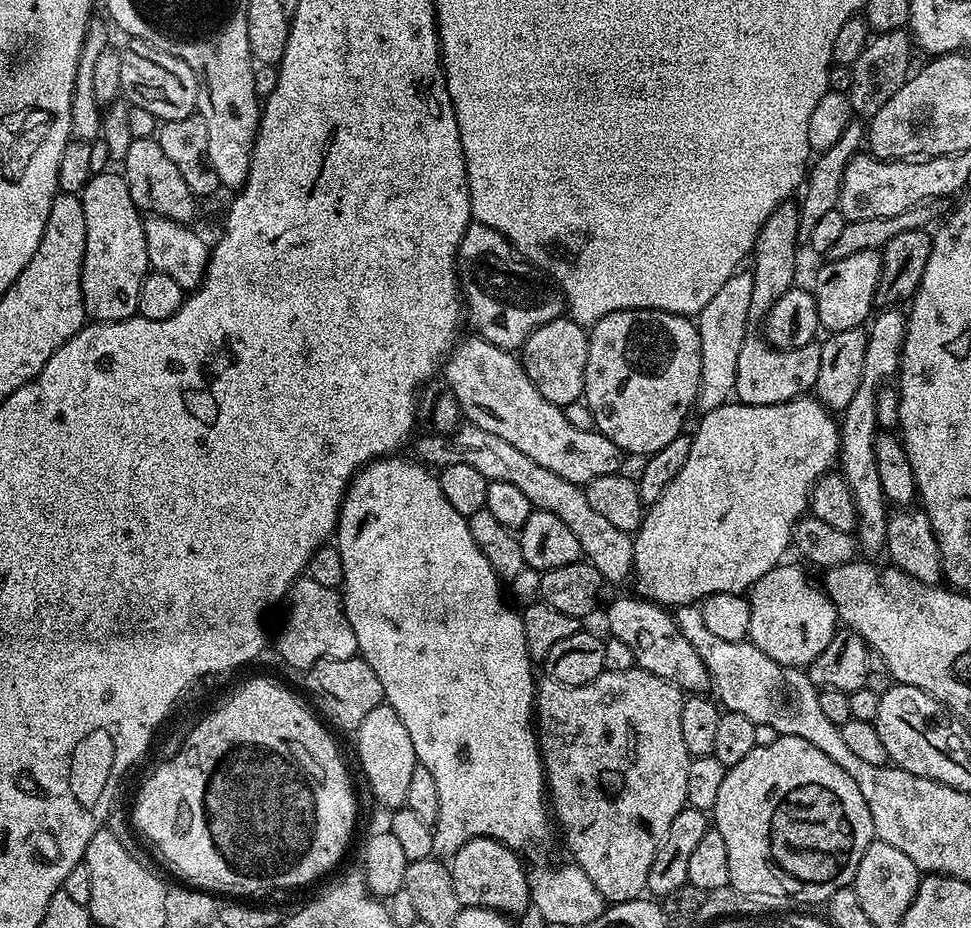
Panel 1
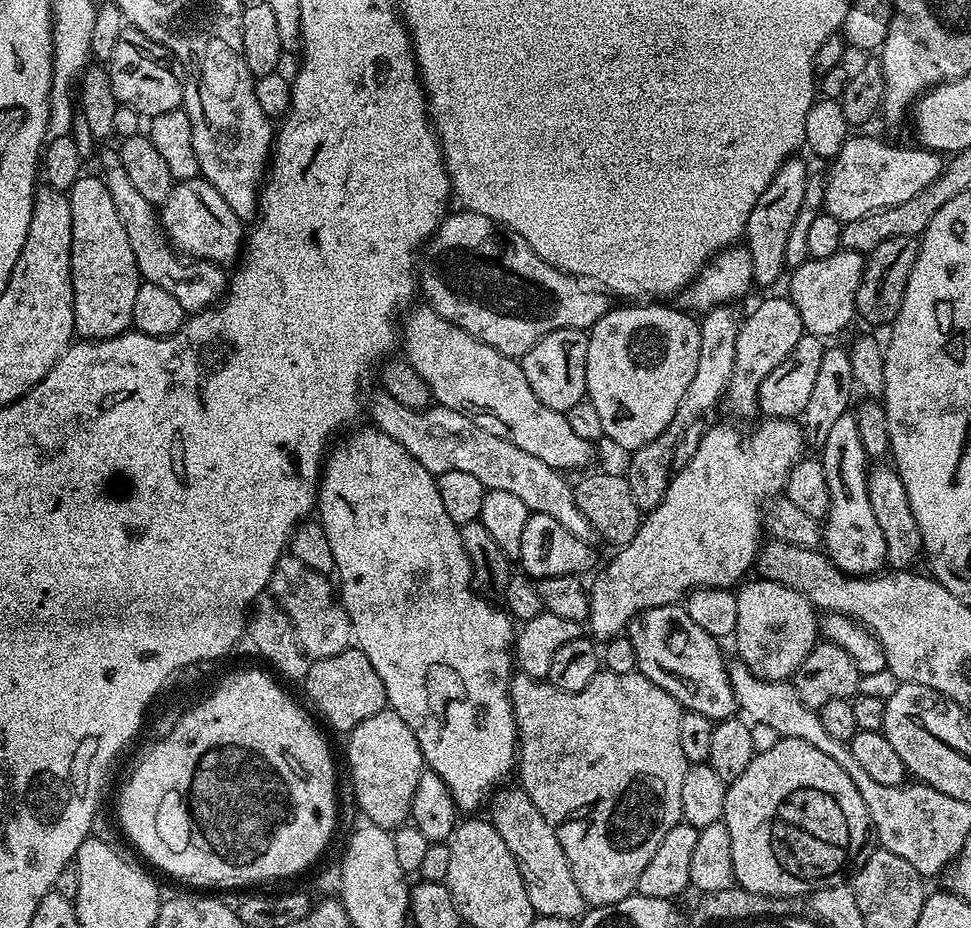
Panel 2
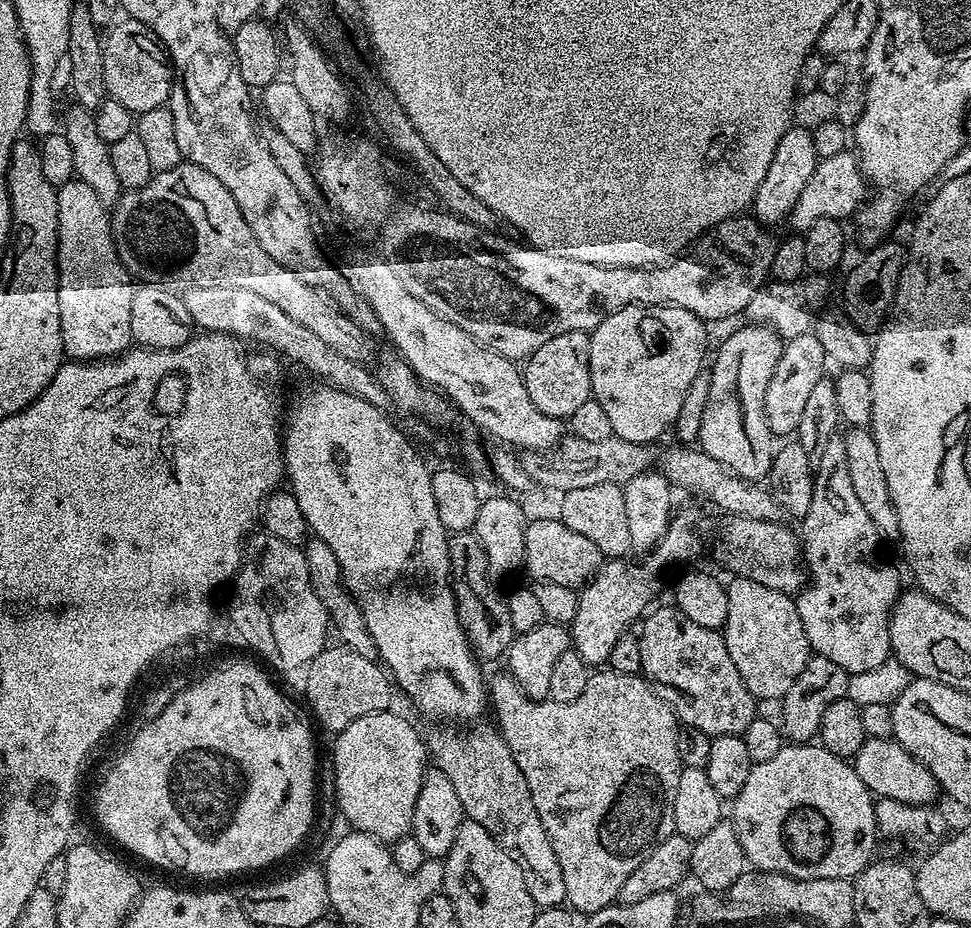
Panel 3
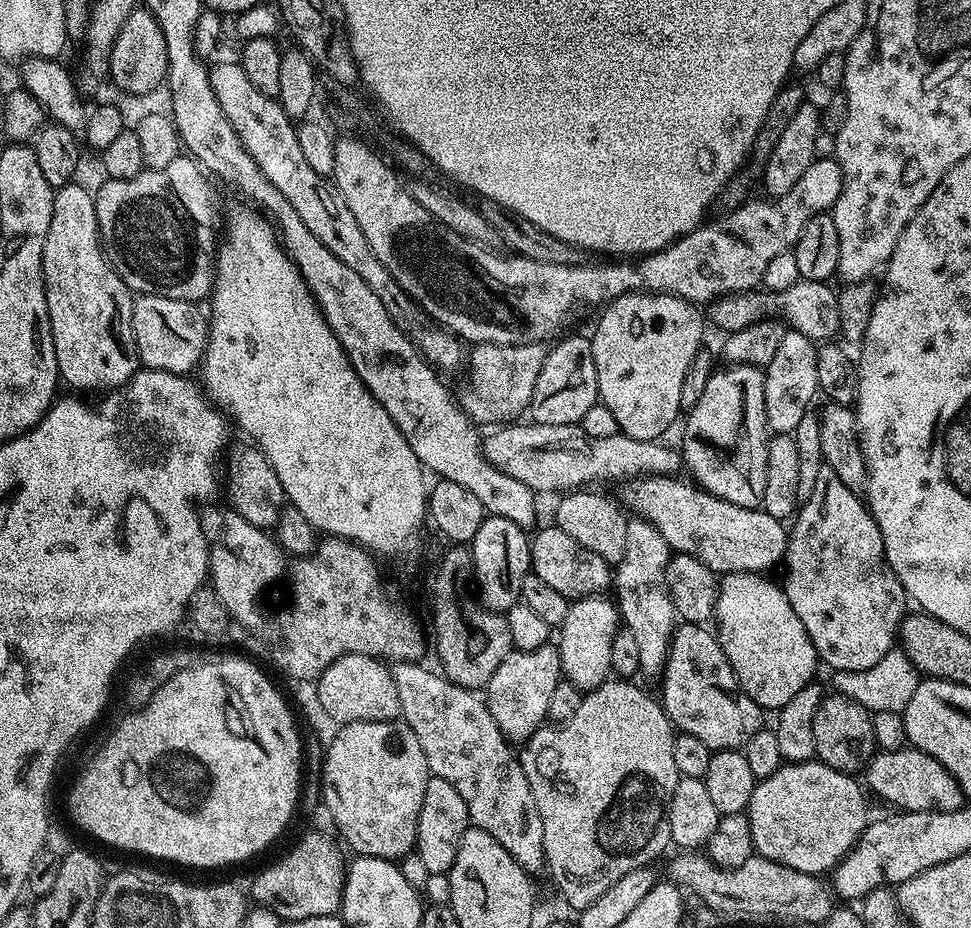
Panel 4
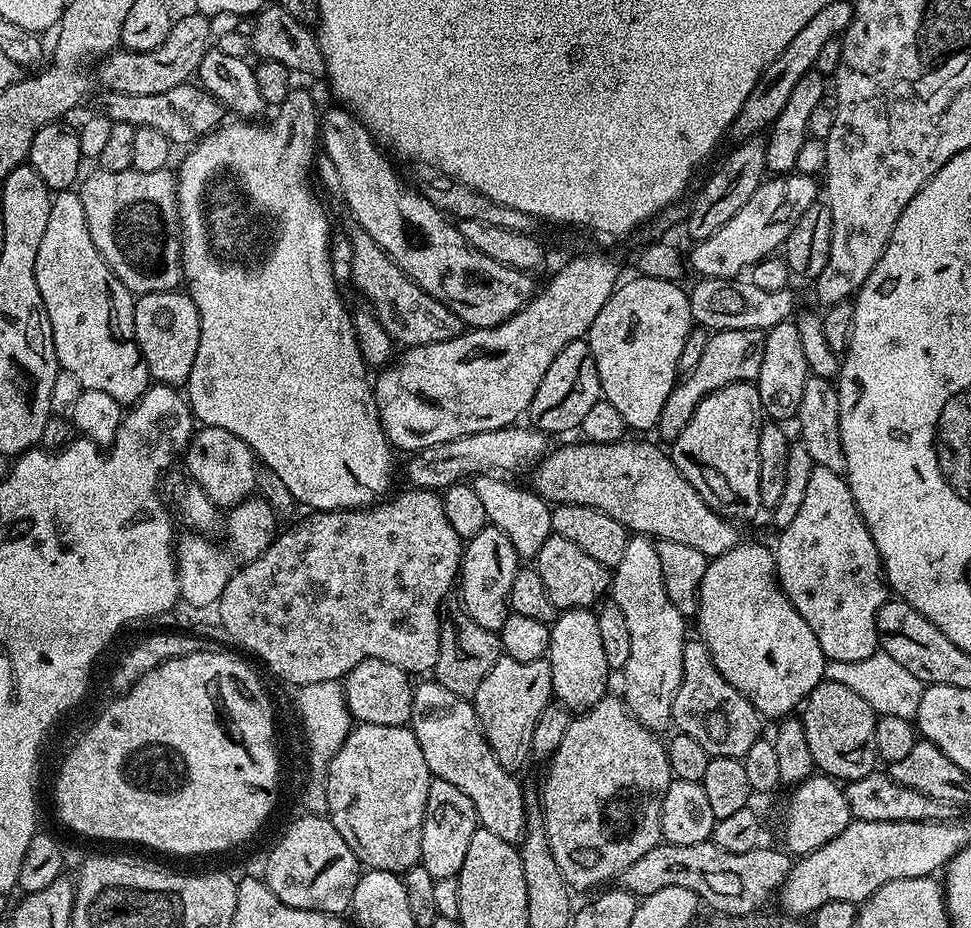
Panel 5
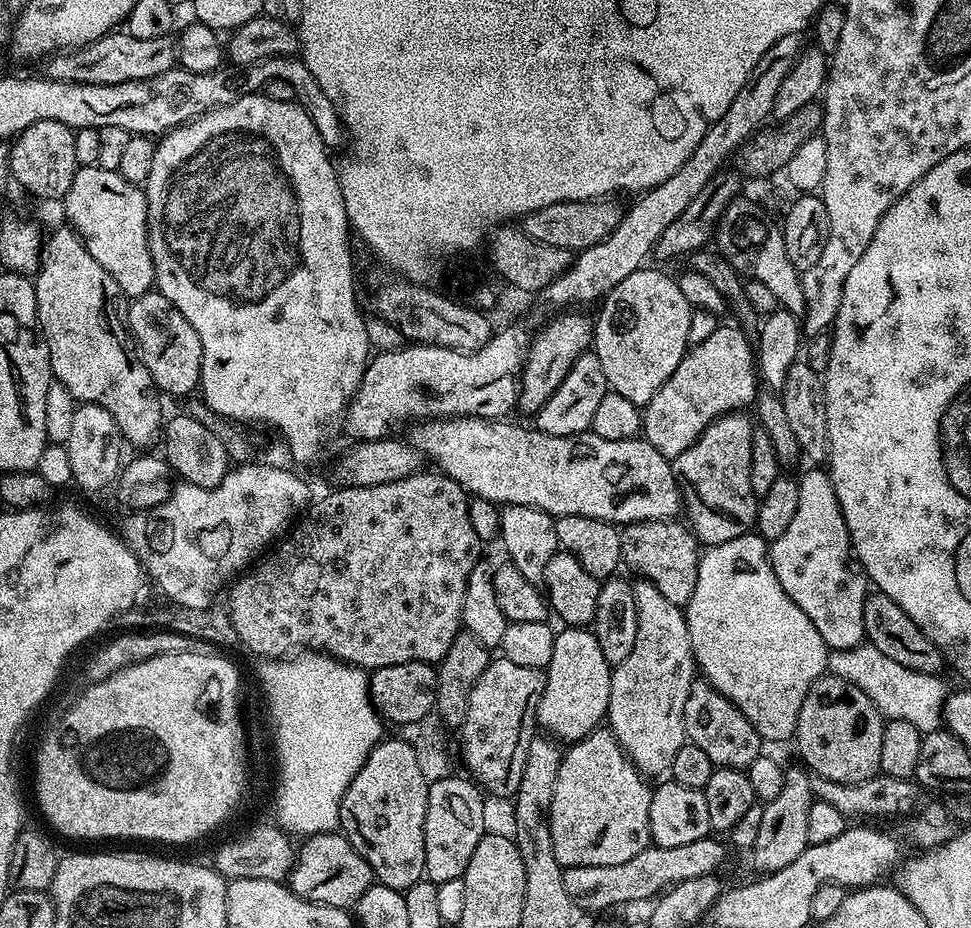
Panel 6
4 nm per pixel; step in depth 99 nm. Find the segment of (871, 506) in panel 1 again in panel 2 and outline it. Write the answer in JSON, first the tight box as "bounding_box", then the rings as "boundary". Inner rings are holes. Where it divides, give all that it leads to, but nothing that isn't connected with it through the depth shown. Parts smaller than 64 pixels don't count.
{"bounding_box":[818,410,886,576],"boundary":[[[849,410],[836,419],[830,429],[818,459],[826,470],[826,486],[830,486],[830,506],[822,521],[822,548],[829,560],[849,576],[870,576],[885,567],[886,538],[882,538],[882,526],[874,518],[868,497],[868,469],[870,457],[858,438],[858,422],[855,411]]]}

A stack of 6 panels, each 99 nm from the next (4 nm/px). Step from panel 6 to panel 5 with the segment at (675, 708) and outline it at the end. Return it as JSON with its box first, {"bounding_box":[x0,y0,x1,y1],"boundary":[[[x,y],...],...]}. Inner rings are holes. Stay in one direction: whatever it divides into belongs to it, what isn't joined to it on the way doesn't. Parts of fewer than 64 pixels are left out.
{"bounding_box":[610,534,686,730],"boundary":[[[643,534],[631,537],[622,560],[610,576],[610,600],[626,614],[630,626],[630,658],[622,670],[624,692],[622,699],[633,718],[647,728],[661,730],[672,724],[674,694],[684,681],[682,650],[686,643],[686,617],[670,602],[664,585],[662,562],[656,544]]]}

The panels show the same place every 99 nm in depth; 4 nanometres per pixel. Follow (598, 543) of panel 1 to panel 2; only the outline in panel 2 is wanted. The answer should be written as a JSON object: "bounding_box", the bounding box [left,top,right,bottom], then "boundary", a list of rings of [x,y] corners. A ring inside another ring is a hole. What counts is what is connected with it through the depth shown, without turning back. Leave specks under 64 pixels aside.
{"bounding_box":[366,391,593,541],"boundary":[[[386,391],[377,392],[377,396],[372,400],[372,405],[369,408],[367,405],[366,408],[367,412],[369,410],[372,414],[371,423],[390,438],[394,438],[394,442],[402,445],[406,454],[410,454],[410,458],[422,462],[422,466],[426,466],[426,470],[433,476],[446,474],[446,470],[462,470],[466,474],[474,474],[474,478],[478,478],[478,482],[482,482],[482,486],[486,490],[507,490],[509,494],[515,494],[522,502],[526,502],[529,513],[550,514],[550,518],[562,522],[562,526],[566,526],[566,530],[570,530],[570,534],[578,534],[578,538],[586,541],[593,539],[592,523],[578,508],[573,485],[564,481],[565,473],[563,471],[546,466],[546,462],[542,462],[542,458],[534,458],[534,454],[526,454],[526,450],[518,450],[518,446],[506,442],[506,438],[498,438],[498,434],[490,434],[490,430],[482,430],[482,426],[478,426],[478,422],[470,422],[470,418],[458,414],[458,410],[439,406],[411,408],[402,406],[402,402],[398,402]]]}

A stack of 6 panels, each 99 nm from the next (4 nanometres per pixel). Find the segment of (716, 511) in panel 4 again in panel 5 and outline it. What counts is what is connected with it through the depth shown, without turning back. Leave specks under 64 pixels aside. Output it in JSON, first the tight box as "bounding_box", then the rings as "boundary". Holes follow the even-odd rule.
{"bounding_box":[531,438,742,558],"boundary":[[[644,438],[629,439],[618,444],[568,444],[560,450],[553,449],[536,467],[531,469],[531,487],[549,505],[578,504],[584,507],[596,508],[615,518],[629,533],[643,534],[657,541],[673,540],[682,542],[682,546],[690,546],[709,558],[720,556],[726,550],[741,543],[742,536],[733,521],[715,512],[703,498],[682,478],[678,466],[674,466],[671,455],[652,444],[647,444]]]}

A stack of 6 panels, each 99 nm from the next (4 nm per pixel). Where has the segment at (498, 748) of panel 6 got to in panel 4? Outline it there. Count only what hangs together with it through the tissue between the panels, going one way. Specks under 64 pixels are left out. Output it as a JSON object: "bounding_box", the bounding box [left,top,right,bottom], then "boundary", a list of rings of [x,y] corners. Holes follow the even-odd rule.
{"bounding_box":[486,643,561,742],"boundary":[[[555,643],[543,644],[536,650],[513,650],[502,658],[502,666],[494,670],[486,686],[486,703],[504,737],[510,742],[523,742],[535,734],[548,720],[550,694],[561,678],[560,649]]]}

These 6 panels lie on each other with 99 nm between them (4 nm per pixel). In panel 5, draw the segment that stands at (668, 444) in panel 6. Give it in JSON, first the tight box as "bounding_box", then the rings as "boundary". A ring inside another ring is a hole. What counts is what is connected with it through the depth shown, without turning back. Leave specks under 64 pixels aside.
{"bounding_box":[658,330,765,442],"boundary":[[[722,330],[709,335],[706,350],[698,366],[694,366],[694,370],[690,370],[688,376],[677,379],[670,398],[666,398],[666,406],[662,406],[658,432],[665,436],[665,441],[671,442],[678,434],[682,434],[686,422],[690,422],[702,398],[706,398],[711,392],[727,384],[755,381],[762,366],[764,337],[765,333],[758,330]]]}

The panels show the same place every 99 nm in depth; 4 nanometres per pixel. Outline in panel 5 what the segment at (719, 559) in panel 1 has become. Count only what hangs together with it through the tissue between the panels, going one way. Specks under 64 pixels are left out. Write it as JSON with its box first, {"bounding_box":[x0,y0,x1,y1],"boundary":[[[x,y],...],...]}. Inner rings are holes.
{"bounding_box":[546,608,610,713],"boundary":[[[569,608],[561,611],[550,627],[552,633],[546,659],[552,671],[552,695],[573,713],[583,713],[593,708],[609,691],[610,669],[606,653],[602,651],[596,612],[586,608]]]}

